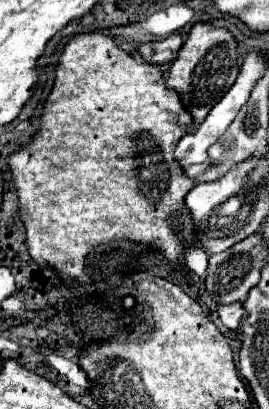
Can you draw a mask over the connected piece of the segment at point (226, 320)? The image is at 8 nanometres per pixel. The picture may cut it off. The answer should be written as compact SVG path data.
M232 303L232 305L220 305L218 308L220 314L219 319L228 327L228 329L236 329L242 321L242 317L246 315L242 309L242 303Z

